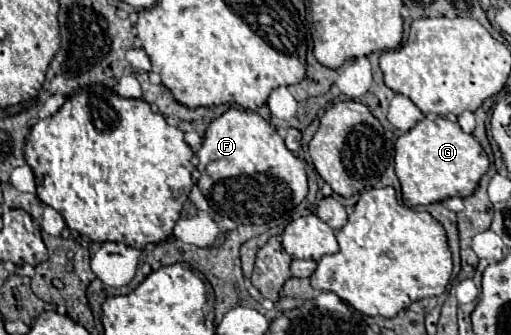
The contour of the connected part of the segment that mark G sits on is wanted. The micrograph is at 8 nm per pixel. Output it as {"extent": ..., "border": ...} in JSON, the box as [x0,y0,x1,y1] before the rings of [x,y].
{"extent":[394,116,490,208],"border":[[[446,116],[424,118],[412,130],[398,136],[394,150],[402,200],[410,208],[442,202],[452,196],[466,198],[474,192],[480,178],[490,168],[490,158],[478,140],[472,134],[466,134],[458,122],[452,122]]]}

